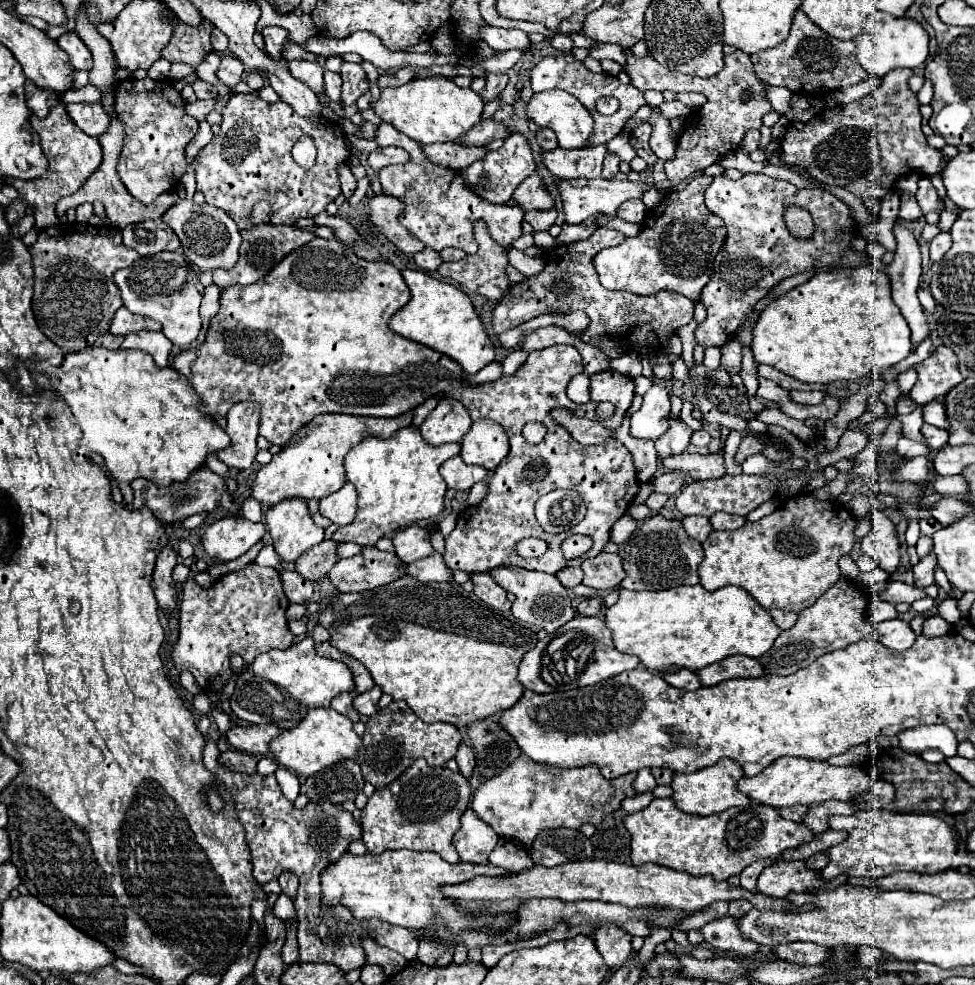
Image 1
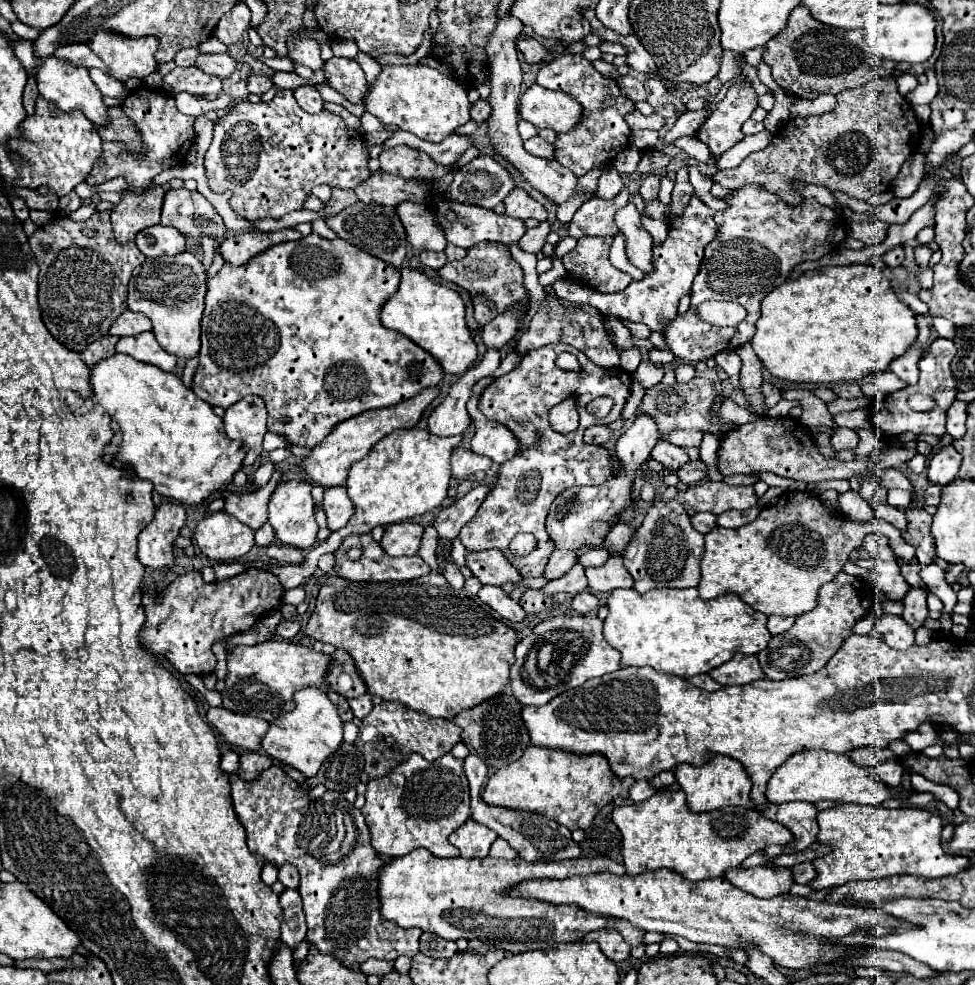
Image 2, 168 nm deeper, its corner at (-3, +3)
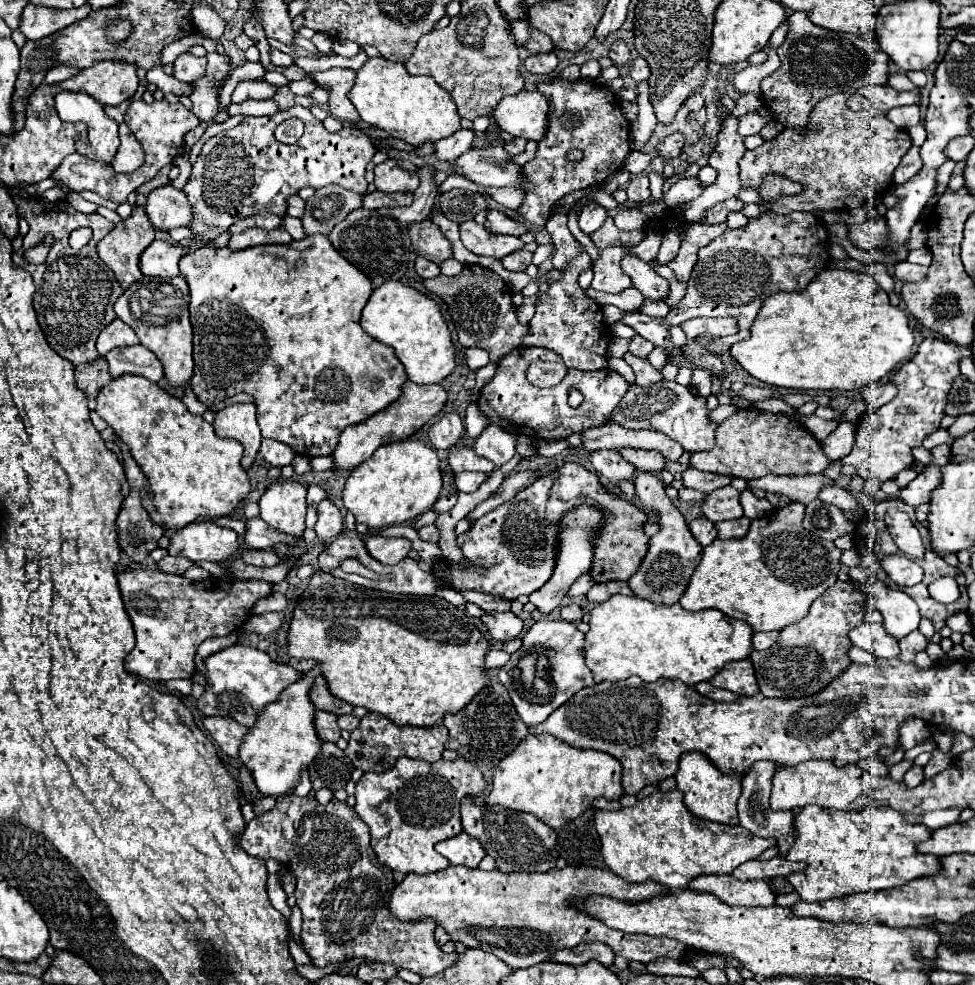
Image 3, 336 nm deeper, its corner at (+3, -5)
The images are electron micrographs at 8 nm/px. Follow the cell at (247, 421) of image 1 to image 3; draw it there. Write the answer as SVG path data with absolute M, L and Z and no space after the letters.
M253 403L227 405L225 409L215 413L213 427L219 437L237 439L245 447L241 467L249 469L253 465L253 459L255 459L255 455L259 451L259 443L261 443L259 425L255 419L255 405Z

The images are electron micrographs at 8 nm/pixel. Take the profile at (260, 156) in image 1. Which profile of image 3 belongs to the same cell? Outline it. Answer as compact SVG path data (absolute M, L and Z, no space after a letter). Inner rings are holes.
M293 105L285 111L277 111L275 115L263 115L263 117L245 117L237 127L223 131L215 137L211 137L195 165L193 173L189 177L189 183L185 185L185 195L189 203L193 205L193 223L189 225L195 233L199 233L205 241L215 239L217 235L225 233L233 223L257 215L257 213L273 213L277 217L283 217L287 213L287 199L297 195L299 189L303 187L313 187L319 189L323 185L341 185L343 189L355 191L359 195L367 193L367 181L365 181L365 167L375 155L375 145L373 141L359 129L355 127L343 127L339 133L329 133L319 119L311 115L309 109ZM289 117L299 117L305 123L305 133L295 145L285 145L279 143L273 135L275 127L283 123Z

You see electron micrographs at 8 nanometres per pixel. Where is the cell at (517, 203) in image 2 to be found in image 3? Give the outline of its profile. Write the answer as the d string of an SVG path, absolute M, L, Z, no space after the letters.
M491 209L487 213L487 223L485 227L493 233L501 233L501 235L515 235L515 237L521 237L523 233L527 233L527 227L515 219L511 219L509 215L505 215L503 211L497 211L497 209Z

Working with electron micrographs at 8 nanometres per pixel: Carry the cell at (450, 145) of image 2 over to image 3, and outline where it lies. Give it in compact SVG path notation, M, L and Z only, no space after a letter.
M423 165L417 169L421 185L415 191L415 199L413 199L411 207L407 207L407 209L405 207L395 207L395 209L381 207L375 211L367 211L367 209L351 211L351 215L347 215L347 219L337 223L333 227L333 231L327 235L329 241L333 243L333 247L349 263L353 263L357 269L361 269L373 281L373 287L379 287L391 279L397 281L405 275L409 257L411 257L411 241L407 235L407 225L411 221L423 221L429 217L431 207L437 197L437 185L433 179L435 173L437 173L437 169L431 165Z

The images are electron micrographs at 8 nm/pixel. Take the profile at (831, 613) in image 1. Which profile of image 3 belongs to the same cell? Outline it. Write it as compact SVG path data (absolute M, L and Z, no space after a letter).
M837 581L833 587L829 587L811 603L809 613L801 621L779 633L775 645L771 645L767 651L753 651L749 655L761 693L765 697L805 697L827 687L829 681L851 663L847 657L847 649L851 645L847 635L853 627L863 623L865 611L867 593L859 583Z

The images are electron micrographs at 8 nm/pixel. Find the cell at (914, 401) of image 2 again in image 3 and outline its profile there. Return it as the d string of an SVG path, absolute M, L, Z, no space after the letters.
M885 381L885 383L877 385L877 387L867 387L865 389L865 401L869 405L869 411L877 411L881 405L889 403L895 393L897 393L897 389L889 381Z

